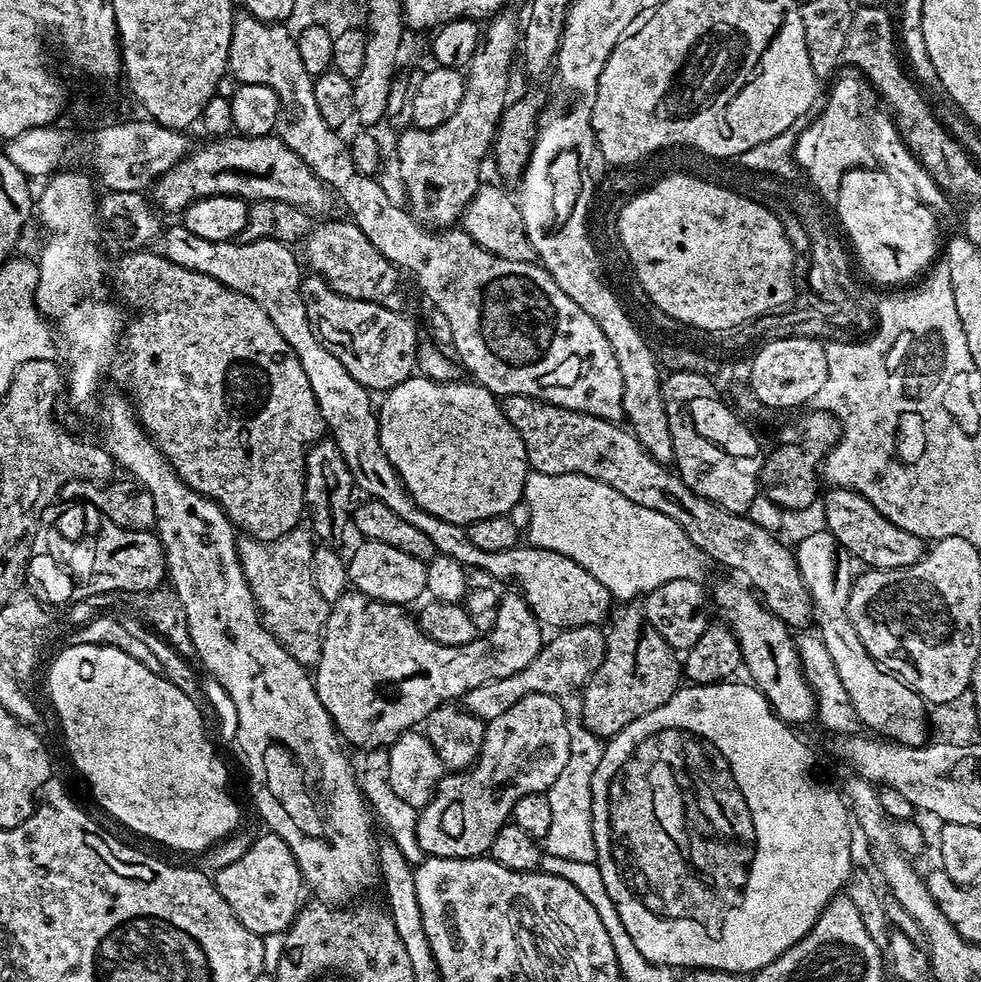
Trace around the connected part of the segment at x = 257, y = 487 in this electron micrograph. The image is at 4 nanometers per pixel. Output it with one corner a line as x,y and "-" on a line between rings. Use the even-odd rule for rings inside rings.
141,250
139,252
125,251
123,255
124,257
122,257
117,264
114,264
114,272
116,268
116,288
120,291
121,296
119,296
119,299
123,301
125,305
128,303
134,311
141,311
133,318
133,320
131,317
131,319
127,321
126,335
122,340
122,348
125,348
125,350
129,352
128,388
132,391
130,400
134,405
137,420
139,420
140,424
143,426
144,431
151,435
152,441
154,441
160,448
162,455
168,459
168,465
170,465
178,474
178,478
182,478
182,482
186,482
186,486
190,486
198,494
202,494
206,498
213,500
213,502
226,513
228,521
239,529
241,533
251,536
253,540
277,540
278,538
282,538
288,532
294,531
294,529
301,523
302,517
306,512
306,505
304,503
304,467
306,466
308,452
319,440
325,439
326,436
325,423
322,414
319,412
318,402
315,401
314,391
310,388
309,379
306,378
301,363
298,362
298,358
295,357
294,350
286,344
286,339
282,338
277,327
272,323
270,315
266,314
265,310
262,310
262,306
260,306
258,302
252,301
246,294
238,293
233,289
227,288
222,282
216,281
214,278
208,277
204,273
198,273
192,269
187,269
186,266
175,265
174,262
168,261
165,256
160,255
159,251
156,250

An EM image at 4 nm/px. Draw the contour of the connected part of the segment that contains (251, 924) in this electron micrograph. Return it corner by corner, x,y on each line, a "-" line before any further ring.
271,834
257,835
251,846
238,858
238,862
230,862
222,871
215,873
216,889
226,898
230,910
254,934
261,938
279,937
288,931
297,912
302,907
300,888
302,877
300,867
290,854
290,846
282,842
282,838

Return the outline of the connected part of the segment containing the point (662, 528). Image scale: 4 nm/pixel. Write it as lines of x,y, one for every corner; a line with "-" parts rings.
529,471
528,480
524,483
523,499
526,501
526,504
528,500
527,543
533,548
545,548
558,554
566,554
566,558
578,562
578,566
582,566
590,574
594,574
594,578
598,578
598,582
602,582
602,586
606,586
606,590
617,601
632,602
637,598
643,598
649,592
653,592
658,586
662,586
662,582
674,582
674,578
697,579
696,556
698,557
698,550
694,546
694,542
690,542
690,538
682,530
682,526
678,526
678,522
674,522
674,518
666,518
666,514
658,514
658,510
646,510
646,506
638,506
638,502
630,502
630,498
622,498
622,494
618,494
618,490
614,490
594,478
586,478
578,474
551,476
550,474

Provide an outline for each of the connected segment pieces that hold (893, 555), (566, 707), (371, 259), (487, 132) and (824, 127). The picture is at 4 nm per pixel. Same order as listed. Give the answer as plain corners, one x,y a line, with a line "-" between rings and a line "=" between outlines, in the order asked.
833,487
831,491
824,500
824,520
828,523
825,525
849,556
859,563
861,560
864,566
872,570
914,566
914,562
924,557
925,540
918,534
910,534
910,530
894,526
894,522
882,515
865,496
851,492
849,488
=
572,693
563,697
561,704
566,718
567,734
570,735
570,753
561,773
548,787
545,793
550,803
550,828
544,835
542,846
545,853
556,858
565,858
575,862
595,862
597,846
593,838
593,776
602,760
604,753
603,741
589,731
581,718
581,702
583,697
579,693
=
332,219
317,223
303,241
304,256
312,267
309,269
346,298
374,302
378,306
386,306
391,312
404,312
406,306
404,292
400,289
401,273
396,265
378,254
378,250
374,250
366,234
362,234
362,230
358,230
358,226
351,219
=
497,14
483,25
482,35
478,42
478,50
474,50
474,58
470,58
464,76
464,93
458,102
458,110
442,122
437,128
418,128
408,126
396,144
396,160
400,163
400,180
404,183
404,192
408,195
407,207
419,224
429,230
445,230
453,227
463,217
468,204
479,190
480,163
484,155
489,155
490,145
496,138
496,125
500,115
510,103
508,83
512,80
512,59
518,56
518,20
509,14
=
840,74
835,77
831,85
832,93
829,94
824,109
820,113
817,111
807,121
804,131
796,139
796,165
806,180
808,176
807,183
814,189
816,196
828,206
834,206
838,202
838,186
842,186
842,178
850,170
871,168
874,164
866,135
862,100
860,104
862,80
859,75
851,75

